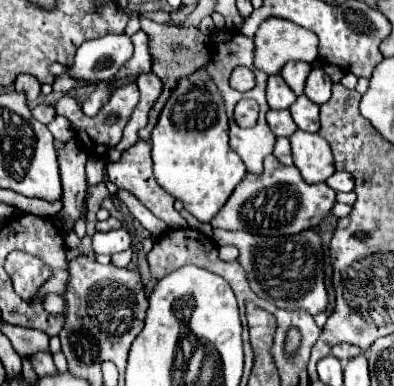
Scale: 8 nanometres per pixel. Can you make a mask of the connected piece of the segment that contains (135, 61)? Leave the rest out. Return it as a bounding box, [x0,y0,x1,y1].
[117,31,151,79]

